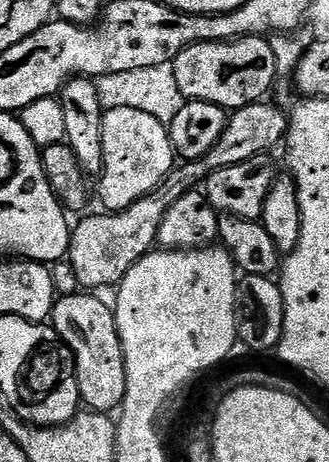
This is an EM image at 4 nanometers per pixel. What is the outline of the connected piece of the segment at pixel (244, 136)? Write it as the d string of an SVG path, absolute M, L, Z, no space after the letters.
M261 100L243 106L240 109L231 110L228 122L222 135L219 135L218 141L210 147L210 151L202 155L196 161L184 161L177 164L169 173L168 178L159 185L154 191L150 191L142 199L138 199L130 207L125 209L117 209L115 211L99 211L93 217L81 216L81 221L75 222L72 229L72 238L68 240L68 256L67 264L72 264L72 273L86 285L87 290L95 291L103 286L119 286L120 280L123 279L130 267L134 267L134 263L138 263L140 257L145 257L153 252L154 246L157 244L156 236L158 235L158 227L162 227L162 219L166 217L166 211L170 207L174 207L174 203L178 203L178 199L182 199L182 195L193 192L194 187L207 181L208 176L214 171L218 171L222 167L234 167L234 163L246 163L250 159L267 154L267 149L272 149L283 142L284 137L288 133L289 114L284 113L276 105L267 105L267 100Z

